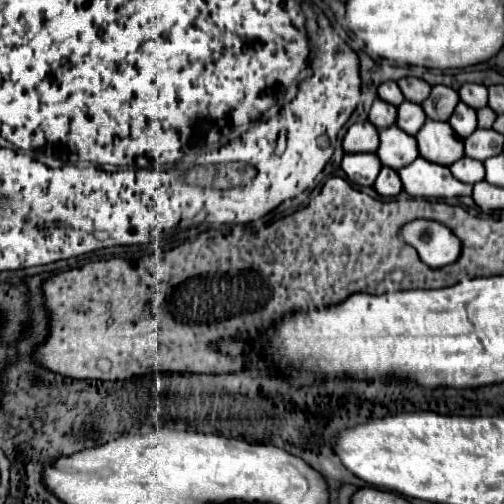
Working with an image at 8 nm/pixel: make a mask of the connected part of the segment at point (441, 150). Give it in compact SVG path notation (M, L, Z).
M426 119L422 129L416 133L420 157L438 163L438 165L452 165L464 155L462 139L452 131L448 123Z

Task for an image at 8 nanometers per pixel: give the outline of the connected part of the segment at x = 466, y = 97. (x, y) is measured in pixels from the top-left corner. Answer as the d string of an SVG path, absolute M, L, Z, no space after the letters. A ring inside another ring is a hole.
M464 83L458 93L460 93L460 99L472 109L480 109L488 103L488 91L480 83Z

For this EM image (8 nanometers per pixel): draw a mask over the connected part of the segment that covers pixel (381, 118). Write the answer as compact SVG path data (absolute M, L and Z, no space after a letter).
M376 99L374 105L370 107L368 121L370 121L372 125L376 125L378 129L390 127L390 125L396 123L396 107L390 105L390 103L384 103L382 99Z

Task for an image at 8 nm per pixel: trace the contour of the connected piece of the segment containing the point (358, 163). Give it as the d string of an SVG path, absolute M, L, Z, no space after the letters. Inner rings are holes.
M346 153L342 159L342 169L352 183L370 187L374 185L382 163L378 161L376 153Z

